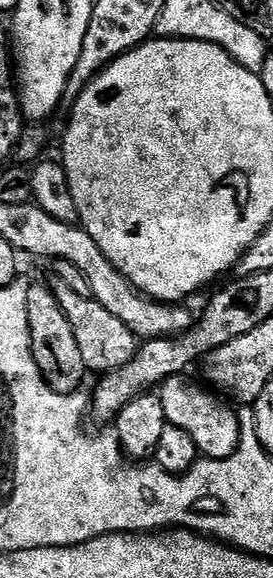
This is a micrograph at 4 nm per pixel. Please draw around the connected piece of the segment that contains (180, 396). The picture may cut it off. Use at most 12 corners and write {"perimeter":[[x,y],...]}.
{"perimeter":[[189,376],[160,386],[167,422],[203,458],[228,459],[242,428],[217,392]]}

